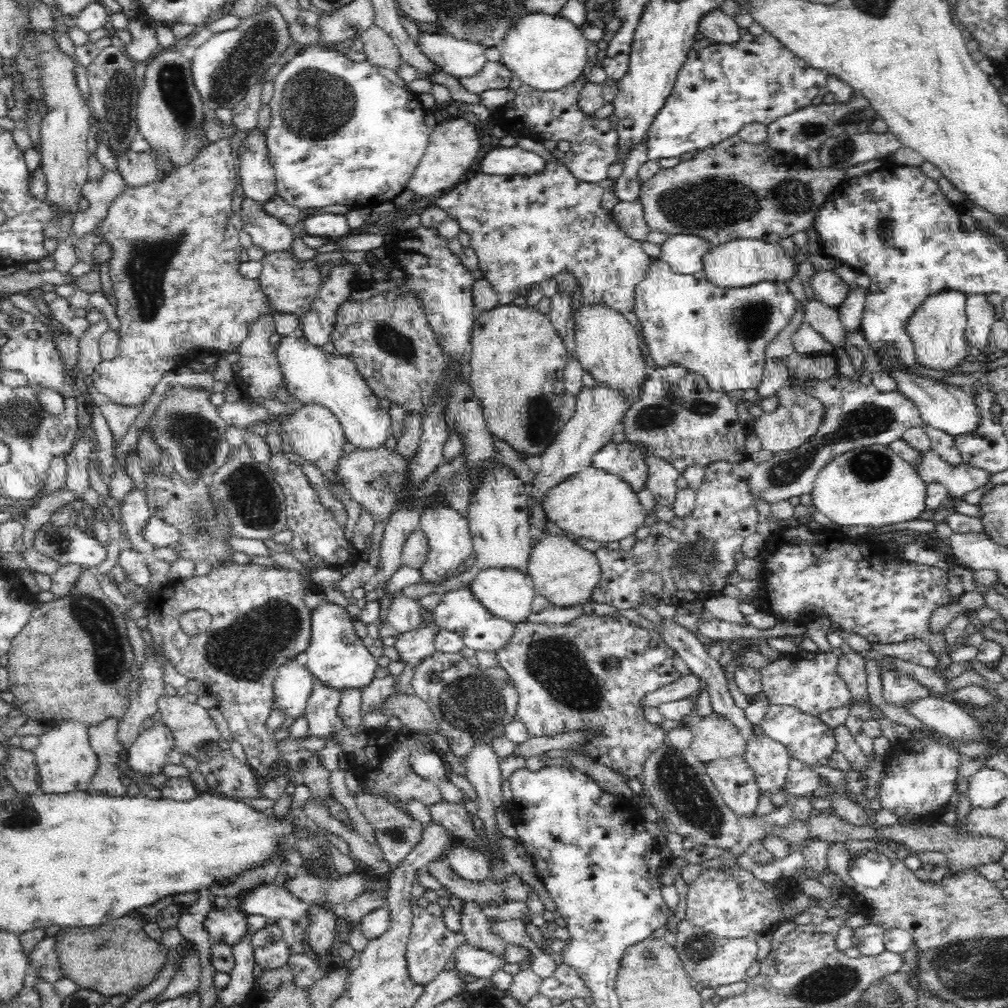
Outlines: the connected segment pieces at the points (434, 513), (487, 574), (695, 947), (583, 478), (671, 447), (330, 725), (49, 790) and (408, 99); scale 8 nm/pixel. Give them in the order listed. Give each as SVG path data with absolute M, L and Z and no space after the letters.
M440 498L424 505L420 514L420 529L428 537L428 556L422 568L419 569L422 573L422 582L438 582L472 556L473 541L469 532L469 521Z
M483 569L476 574L469 586L480 604L483 604L483 607L496 618L509 620L516 626L530 616L535 592L528 581L528 576L520 573L518 569Z
M688 919L678 921L677 934L671 940L678 951L682 964L689 977L690 985L698 992L704 988L720 988L728 984L745 981L747 971L756 960L758 946L751 937L721 939L708 931L702 930Z
M594 466L556 484L547 493L542 506L555 530L569 533L574 538L596 541L602 546L634 535L647 517L638 493L634 493L624 479Z
M682 365L656 366L656 370L649 371L642 392L621 420L626 440L674 465L680 474L693 464L706 468L718 461L748 462L744 426L738 419L736 404L730 401L731 394L711 389L703 376Z
M313 678L312 692L307 698L304 712L309 724L309 734L306 737L324 737L344 728L344 722L338 715L340 696L342 691Z
M62 720L59 726L50 724L47 732L40 735L35 748L38 767L39 790L46 794L64 794L88 791L88 784L95 778L100 761L89 743L88 724L81 721Z
M304 46L274 78L274 96L269 101L271 119L265 133L269 162L275 170L277 194L282 196L286 203L300 210L308 208L316 210L324 206L332 206L332 204L346 204L354 208L374 208L383 202L392 201L400 192L407 189L408 180L426 153L430 142L429 134L433 128L424 123L426 108L416 94L388 81L379 74L376 67L372 67L369 63L349 60L340 52L326 50L326 48L329 47Z

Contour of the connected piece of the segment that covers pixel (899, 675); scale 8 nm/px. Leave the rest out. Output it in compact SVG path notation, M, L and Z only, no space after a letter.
M882 671L880 676L883 698L900 708L906 708L908 703L930 695L924 686L914 681L905 671Z

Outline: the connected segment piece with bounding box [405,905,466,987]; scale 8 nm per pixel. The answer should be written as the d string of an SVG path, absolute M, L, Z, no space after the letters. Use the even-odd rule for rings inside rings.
M420 905L412 909L413 925L406 947L406 960L410 979L424 987L428 985L440 972L444 972L446 962L452 958L454 950L460 944L466 943L466 937L461 932L448 929L443 917L432 916L428 910Z

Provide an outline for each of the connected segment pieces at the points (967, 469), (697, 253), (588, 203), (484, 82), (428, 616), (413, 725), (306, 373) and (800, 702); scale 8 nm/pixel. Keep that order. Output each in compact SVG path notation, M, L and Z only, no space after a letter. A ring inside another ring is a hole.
M928 450L922 454L920 464L914 466L924 483L940 482L952 497L963 498L968 492L983 488L990 482L991 472L970 466L965 462L950 465L936 451Z
M674 234L660 245L659 259L669 265L672 272L693 275L703 270L702 257L714 244L697 234Z
M548 164L545 171L536 175L487 175L478 173L461 180L451 190L439 194L433 204L455 218L462 231L470 236L470 247L478 256L479 269L494 287L498 304L513 303L515 298L528 297L531 286L558 276L567 270L578 280L582 302L586 305L606 305L617 309L634 326L638 317L634 314L635 290L646 278L647 268L654 260L644 252L642 243L624 232L612 213L600 205L604 187L576 180L563 164Z
M486 62L482 72L472 78L458 78L468 93L480 95L487 90L506 89L514 74L502 62Z
M421 607L422 626L418 630L406 632L399 635L398 641L394 646L401 656L402 662L417 667L421 660L430 656L436 648L436 637L439 633L439 627L434 619L432 610Z
M396 693L379 704L378 712L386 716L396 716L403 726L413 732L438 732L437 720L432 714L430 705L419 696Z
M294 334L283 336L275 348L275 353L285 378L287 391L297 400L298 404L310 404L313 401L314 404L321 404L329 408L334 416L338 417L347 442L354 444L358 449L370 451L384 445L384 441L391 434L390 415L387 409L380 408L381 398L373 393L373 389L362 378L353 360L344 355L327 353L322 347L310 344L305 338L294 337Z
M837 651L818 652L812 660L800 658L798 668L784 670L782 662L770 662L770 666L758 668L763 692L767 695L770 705L788 705L802 712L817 717L821 712L832 708L846 707L850 709L853 699L846 681L836 669L838 664Z

